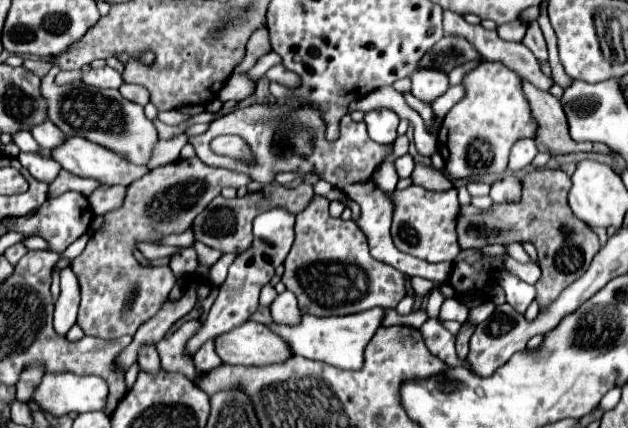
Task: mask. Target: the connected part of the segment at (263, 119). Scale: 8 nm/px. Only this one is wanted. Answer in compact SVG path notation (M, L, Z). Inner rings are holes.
M241 105L241 113L223 113L221 117L213 119L209 123L209 129L201 135L189 137L189 143L195 147L195 153L199 159L203 159L207 165L213 167L223 167L223 169L233 169L239 173L251 175L255 181L269 183L277 173L283 171L295 171L295 173L317 173L321 179L331 183L333 187L341 189L351 201L359 203L361 215L355 221L357 227L365 233L367 243L369 243L369 253L387 265L393 265L407 277L423 277L433 283L445 285L449 281L449 273L453 269L453 263L427 263L417 257L409 257L407 253L401 253L393 241L391 241L391 217L393 217L393 199L389 193L381 191L375 187L375 183L367 183L377 169L379 163L389 155L391 145L379 145L369 139L365 123L355 123L351 121L349 115L343 117L341 121L341 137L335 143L325 141L323 137L325 123L321 121L321 113L313 109L299 109L289 115L283 115L277 105L263 107L263 105ZM217 135L241 135L241 139L247 141L251 153L253 153L253 163L245 161L235 161L225 155L215 155L211 151L211 139Z

